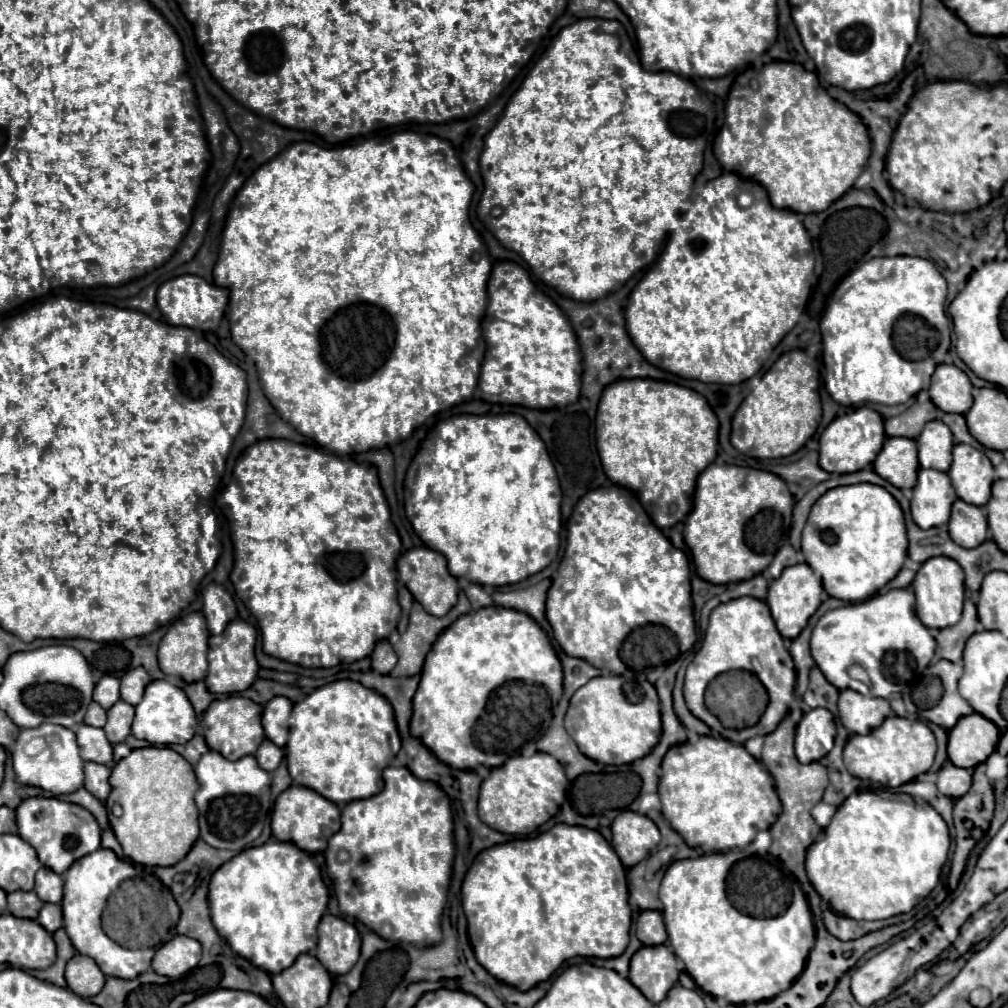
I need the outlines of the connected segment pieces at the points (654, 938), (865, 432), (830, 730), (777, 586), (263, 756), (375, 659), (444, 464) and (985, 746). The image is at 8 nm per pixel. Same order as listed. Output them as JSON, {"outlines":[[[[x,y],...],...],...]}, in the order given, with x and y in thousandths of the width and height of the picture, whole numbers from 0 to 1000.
{"outlines":[[[[638,904],[632,914],[632,932],[638,938],[658,938],[662,936],[660,916],[654,904]]],[[[852,404],[844,410],[838,410],[822,420],[822,424],[816,428],[813,436],[813,461],[822,469],[848,469],[860,463],[868,457],[870,449],[874,447],[874,441],[878,438],[876,428],[876,414],[862,406]]],[[[805,703],[797,709],[789,727],[789,747],[795,757],[807,757],[826,743],[828,715],[820,703]]],[[[795,559],[795,561],[789,561],[789,563],[781,563],[781,566],[777,566],[777,570],[771,576],[763,578],[761,600],[765,604],[765,610],[769,614],[769,620],[771,620],[771,626],[775,628],[775,632],[789,634],[797,626],[797,622],[801,620],[803,612],[814,600],[814,588],[816,588],[814,574],[801,559]]],[[[263,733],[257,743],[253,745],[253,753],[257,757],[257,761],[261,761],[263,765],[273,765],[281,753],[281,743],[273,741],[273,737],[269,737],[267,733]]],[[[386,636],[374,638],[372,646],[368,648],[368,664],[376,670],[384,670],[392,662],[392,658],[394,658],[394,650],[386,640]]],[[[499,410],[499,412],[453,412],[447,414],[430,426],[420,441],[416,443],[414,451],[410,453],[404,471],[402,471],[402,511],[408,517],[412,529],[418,533],[418,537],[428,543],[430,547],[436,547],[443,555],[443,563],[449,572],[461,572],[467,578],[473,580],[487,580],[487,582],[497,582],[497,580],[507,580],[515,578],[537,564],[541,564],[555,547],[556,527],[557,527],[557,483],[555,475],[551,469],[551,463],[543,451],[541,439],[537,434],[527,426],[527,422],[517,414],[509,410]]],[[[963,707],[941,725],[941,755],[955,763],[975,757],[989,741],[991,723],[971,707]]]]}

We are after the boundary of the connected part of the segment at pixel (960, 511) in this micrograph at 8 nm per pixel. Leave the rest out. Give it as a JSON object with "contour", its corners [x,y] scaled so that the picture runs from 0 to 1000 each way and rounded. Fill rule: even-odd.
{"contour":[[[949,495],[941,515],[941,531],[953,543],[969,543],[981,531],[979,515],[971,503]]]}

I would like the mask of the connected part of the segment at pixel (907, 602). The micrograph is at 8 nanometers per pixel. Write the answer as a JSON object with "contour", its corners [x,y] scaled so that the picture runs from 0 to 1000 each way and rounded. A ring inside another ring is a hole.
{"contour":[[[904,582],[884,584],[880,588],[870,588],[860,596],[820,606],[813,614],[805,630],[805,650],[811,662],[816,666],[816,670],[820,670],[822,678],[826,678],[832,684],[842,682],[840,676],[844,676],[844,672],[840,670],[840,664],[844,660],[854,660],[864,674],[864,682],[858,680],[858,686],[852,686],[852,688],[868,689],[868,691],[878,691],[878,670],[876,668],[892,670],[892,672],[882,672],[880,676],[898,680],[908,670],[920,664],[922,656],[926,654],[926,648],[928,648],[928,632],[908,610],[908,590]],[[880,646],[896,646],[892,648],[894,666],[886,666],[886,664],[878,666],[880,664],[878,654],[884,656],[884,650],[888,650]]]}

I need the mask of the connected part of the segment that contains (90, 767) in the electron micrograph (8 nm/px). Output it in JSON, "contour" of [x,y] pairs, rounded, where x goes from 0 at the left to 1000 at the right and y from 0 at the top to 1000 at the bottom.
{"contour":[[[84,757],[84,783],[96,791],[100,797],[104,797],[110,781],[108,781],[108,761],[98,757]]]}

